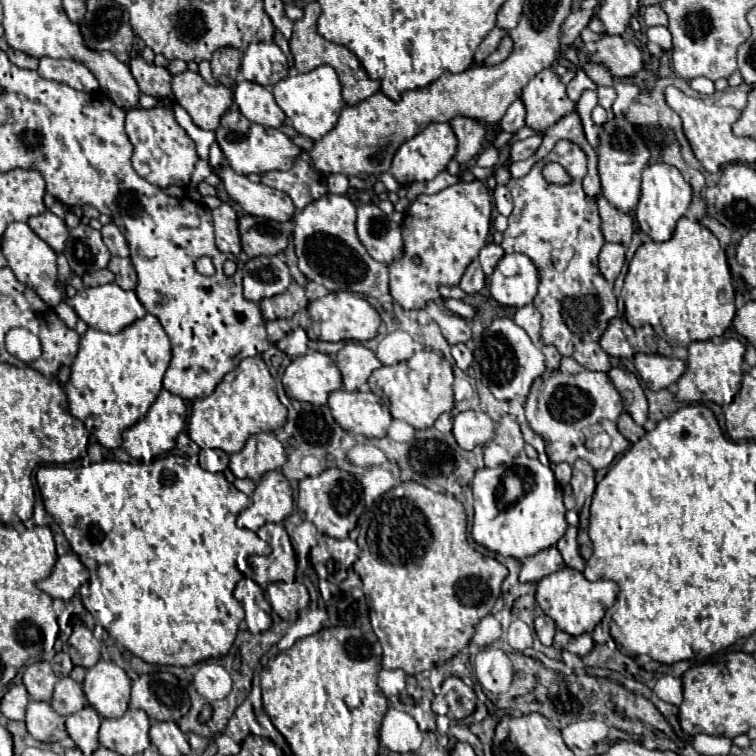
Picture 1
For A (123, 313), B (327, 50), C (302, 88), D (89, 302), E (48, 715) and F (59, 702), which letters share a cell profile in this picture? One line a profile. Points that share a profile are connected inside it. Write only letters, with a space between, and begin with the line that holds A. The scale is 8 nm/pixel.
A D
B
C
E
F

